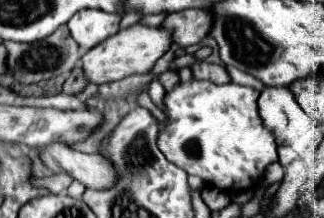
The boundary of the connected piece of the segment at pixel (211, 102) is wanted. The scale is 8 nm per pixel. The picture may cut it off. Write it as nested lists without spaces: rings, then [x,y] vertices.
[[[198,79],[178,83],[172,91],[166,91],[162,99],[162,113],[166,115],[166,119],[158,123],[158,149],[170,163],[182,167],[188,175],[200,177],[210,187],[216,187],[220,191],[236,189],[236,193],[256,189],[268,167],[268,127],[258,115],[258,95],[260,93],[256,89],[236,83],[216,85],[212,81]]]

